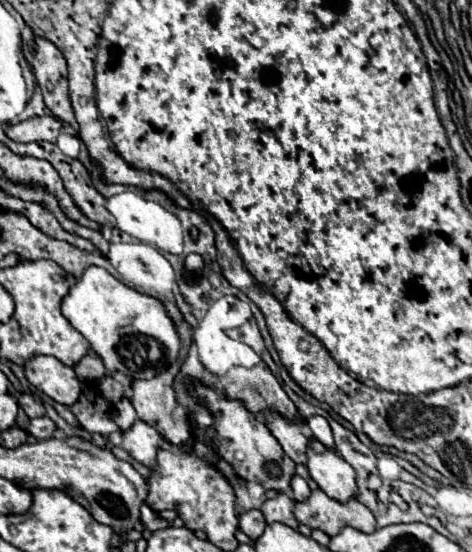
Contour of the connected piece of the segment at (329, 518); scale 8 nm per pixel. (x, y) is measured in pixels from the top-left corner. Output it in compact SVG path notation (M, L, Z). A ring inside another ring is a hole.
M314 490L306 502L296 502L294 516L298 522L310 528L320 528L328 536L336 536L344 526L358 528L362 532L376 530L374 514L358 500L340 504L328 498L322 490Z

